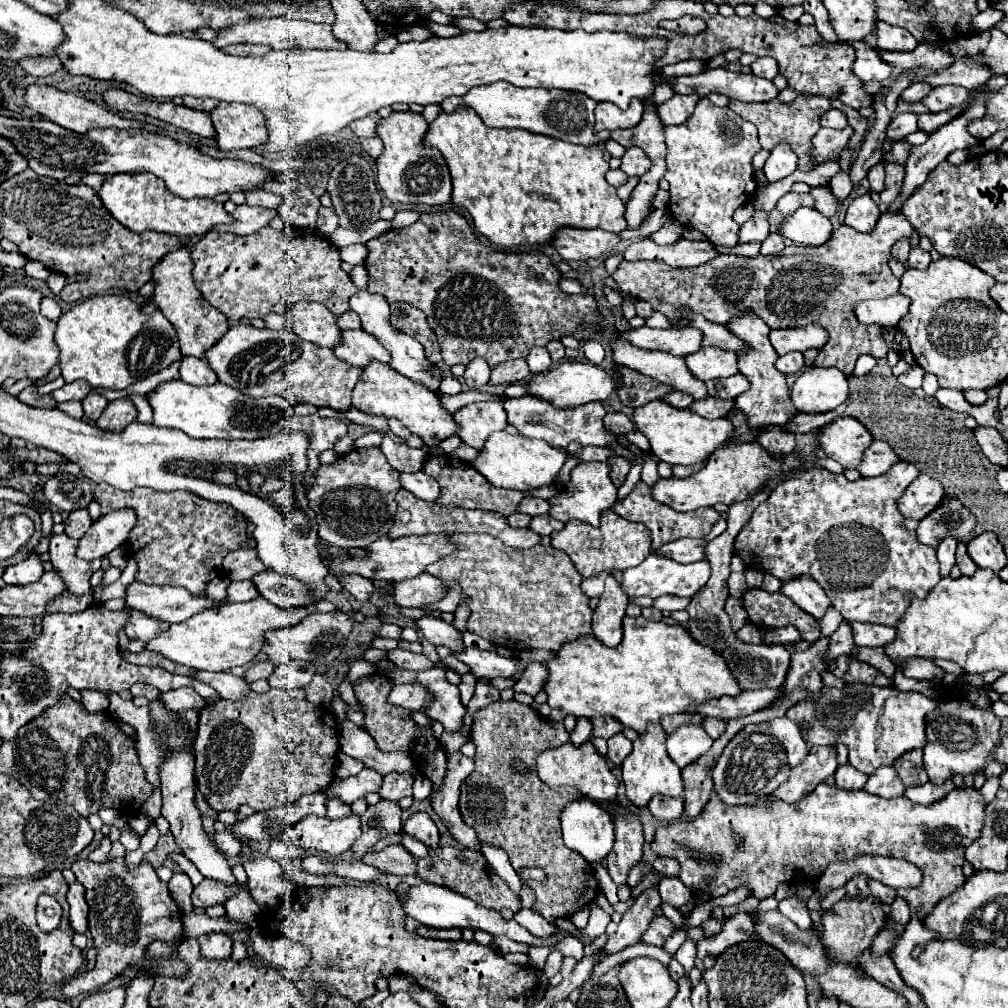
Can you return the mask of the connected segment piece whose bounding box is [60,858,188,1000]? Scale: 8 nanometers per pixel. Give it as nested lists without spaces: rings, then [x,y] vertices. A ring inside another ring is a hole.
[[[112,858],[102,864],[94,864],[90,860],[76,860],[72,864],[72,872],[76,874],[76,882],[80,882],[86,890],[86,902],[90,906],[88,930],[94,938],[98,956],[94,970],[82,972],[76,976],[76,980],[68,980],[66,984],[62,984],[60,992],[64,1000],[70,1000],[84,992],[92,992],[94,988],[120,976],[126,968],[140,968],[152,974],[172,978],[188,974],[188,962],[176,956],[178,944],[184,938],[182,912],[172,900],[168,884],[156,876],[154,868],[148,862],[140,862],[138,866],[130,868],[124,858]],[[154,940],[170,944],[172,956],[160,958],[156,964],[148,962],[146,950]]]

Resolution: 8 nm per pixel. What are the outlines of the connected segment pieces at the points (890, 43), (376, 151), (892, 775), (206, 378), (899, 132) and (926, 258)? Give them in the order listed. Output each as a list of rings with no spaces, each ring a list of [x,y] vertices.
[[[876,22],[876,36],[878,36],[878,48],[880,50],[896,50],[896,52],[910,52],[918,46],[916,38],[900,28],[900,26],[892,26],[886,22]]]
[[[374,136],[374,138],[360,138],[358,140],[358,144],[362,146],[362,150],[364,150],[364,154],[368,154],[370,158],[378,158],[380,154],[382,154],[382,150],[384,150],[384,146],[382,146],[382,140],[378,138],[378,136]]]
[[[884,766],[878,768],[874,774],[870,774],[864,790],[880,798],[890,798],[890,796],[902,796],[904,784],[900,784],[900,778],[896,776],[896,770],[892,766]]]
[[[184,356],[180,360],[180,378],[186,380],[188,384],[202,386],[202,384],[214,384],[218,378],[214,370],[208,366],[204,358],[194,358],[194,356]]]
[[[898,114],[892,118],[890,126],[888,126],[888,138],[892,140],[900,140],[900,138],[906,138],[908,134],[916,132],[916,114]]]
[[[916,246],[916,248],[910,250],[910,256],[908,256],[908,260],[906,260],[906,268],[918,268],[918,270],[924,270],[924,268],[928,268],[930,260],[932,260],[930,254],[928,254],[926,250],[922,250],[920,246]]]

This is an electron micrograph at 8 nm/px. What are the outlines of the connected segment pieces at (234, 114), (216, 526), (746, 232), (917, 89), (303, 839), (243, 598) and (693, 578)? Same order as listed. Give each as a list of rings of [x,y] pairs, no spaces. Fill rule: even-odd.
[[[220,104],[210,112],[216,130],[216,146],[222,152],[256,148],[264,144],[268,132],[264,116],[246,104]]]
[[[98,484],[94,490],[94,500],[100,504],[102,516],[110,510],[132,508],[136,512],[136,526],[130,532],[128,548],[130,556],[136,556],[138,572],[136,580],[144,584],[170,584],[188,588],[192,594],[202,594],[210,580],[222,576],[222,560],[228,552],[240,550],[248,544],[246,520],[236,514],[228,504],[214,504],[192,492],[156,492],[152,488],[134,488],[130,492],[112,488],[108,484]]]
[[[756,210],[754,216],[746,224],[742,224],[740,232],[738,232],[740,242],[752,242],[752,240],[762,242],[768,234],[770,234],[770,230],[768,230],[768,212],[764,212],[764,210]]]
[[[914,82],[914,84],[910,84],[910,86],[900,94],[900,100],[904,100],[904,102],[918,102],[918,100],[922,100],[930,90],[932,90],[932,86],[924,84],[924,82]]]
[[[356,814],[340,820],[328,820],[326,816],[306,816],[304,820],[286,828],[280,838],[302,850],[342,856],[360,838],[360,818]]]
[[[250,580],[230,582],[230,586],[228,586],[228,602],[248,602],[258,596],[260,596],[260,592],[256,590],[256,586]]]
[[[652,552],[640,566],[628,568],[622,576],[622,588],[630,598],[636,596],[650,596],[650,598],[658,598],[664,594],[674,594],[674,596],[694,596],[710,578],[710,564],[706,560],[702,562],[694,562],[694,564],[678,564],[670,558],[664,556],[656,556],[656,552]]]

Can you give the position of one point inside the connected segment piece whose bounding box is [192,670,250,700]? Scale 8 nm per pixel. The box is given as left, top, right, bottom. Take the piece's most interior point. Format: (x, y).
(230, 687)

